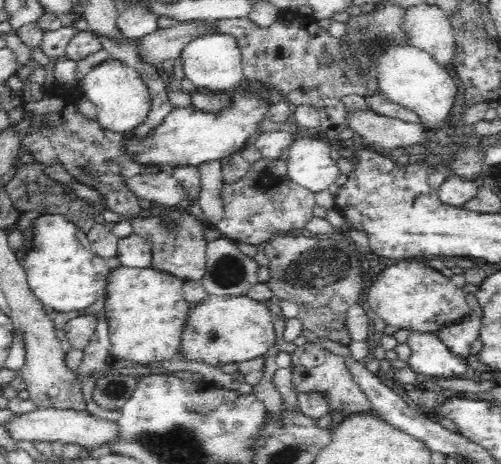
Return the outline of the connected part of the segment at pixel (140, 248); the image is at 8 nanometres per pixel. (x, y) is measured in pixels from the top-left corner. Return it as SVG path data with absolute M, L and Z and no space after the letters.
M134 232L117 241L117 257L124 267L148 269L152 265L150 244Z

